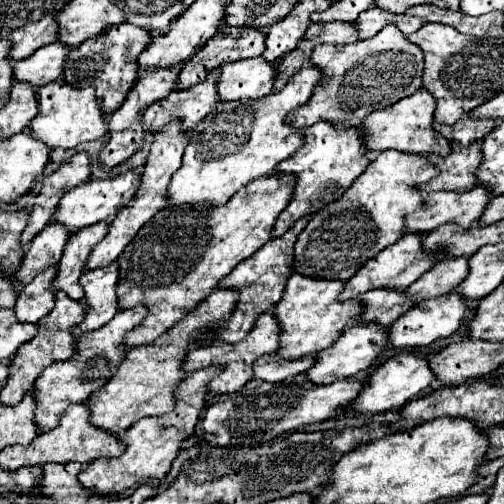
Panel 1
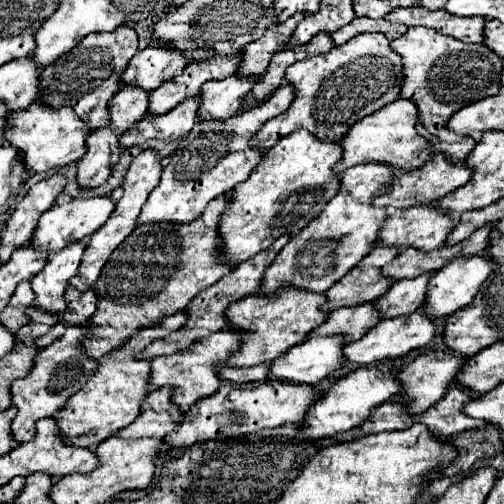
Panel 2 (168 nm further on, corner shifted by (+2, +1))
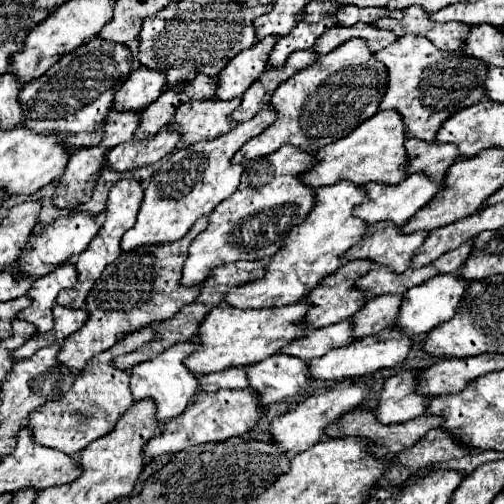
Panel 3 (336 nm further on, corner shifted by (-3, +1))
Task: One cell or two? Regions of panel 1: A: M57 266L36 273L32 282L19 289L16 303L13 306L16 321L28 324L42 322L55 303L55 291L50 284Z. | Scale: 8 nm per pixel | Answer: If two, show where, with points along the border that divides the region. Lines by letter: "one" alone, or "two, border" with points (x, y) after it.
A: one

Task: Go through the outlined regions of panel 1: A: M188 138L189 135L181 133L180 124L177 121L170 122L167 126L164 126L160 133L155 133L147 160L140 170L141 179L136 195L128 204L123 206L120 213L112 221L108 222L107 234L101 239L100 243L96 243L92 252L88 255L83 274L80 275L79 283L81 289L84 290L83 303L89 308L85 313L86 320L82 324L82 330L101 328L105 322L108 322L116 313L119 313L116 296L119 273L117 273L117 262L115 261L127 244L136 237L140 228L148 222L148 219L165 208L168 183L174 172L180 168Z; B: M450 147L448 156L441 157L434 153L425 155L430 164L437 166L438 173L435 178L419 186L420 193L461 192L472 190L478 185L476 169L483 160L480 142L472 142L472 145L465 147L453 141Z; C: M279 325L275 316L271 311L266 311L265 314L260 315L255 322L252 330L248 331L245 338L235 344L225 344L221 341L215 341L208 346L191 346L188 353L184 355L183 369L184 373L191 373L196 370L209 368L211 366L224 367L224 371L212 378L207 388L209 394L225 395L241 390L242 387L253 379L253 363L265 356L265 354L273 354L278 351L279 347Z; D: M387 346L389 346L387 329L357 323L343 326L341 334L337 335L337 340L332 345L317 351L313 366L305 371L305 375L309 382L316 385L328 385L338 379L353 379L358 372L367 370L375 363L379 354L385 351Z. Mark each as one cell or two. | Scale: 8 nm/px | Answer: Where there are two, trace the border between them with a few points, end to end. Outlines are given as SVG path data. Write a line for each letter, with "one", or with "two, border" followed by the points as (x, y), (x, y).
A: two, border (114, 261), (102, 267), (84, 271)
B: one
C: one
D: one

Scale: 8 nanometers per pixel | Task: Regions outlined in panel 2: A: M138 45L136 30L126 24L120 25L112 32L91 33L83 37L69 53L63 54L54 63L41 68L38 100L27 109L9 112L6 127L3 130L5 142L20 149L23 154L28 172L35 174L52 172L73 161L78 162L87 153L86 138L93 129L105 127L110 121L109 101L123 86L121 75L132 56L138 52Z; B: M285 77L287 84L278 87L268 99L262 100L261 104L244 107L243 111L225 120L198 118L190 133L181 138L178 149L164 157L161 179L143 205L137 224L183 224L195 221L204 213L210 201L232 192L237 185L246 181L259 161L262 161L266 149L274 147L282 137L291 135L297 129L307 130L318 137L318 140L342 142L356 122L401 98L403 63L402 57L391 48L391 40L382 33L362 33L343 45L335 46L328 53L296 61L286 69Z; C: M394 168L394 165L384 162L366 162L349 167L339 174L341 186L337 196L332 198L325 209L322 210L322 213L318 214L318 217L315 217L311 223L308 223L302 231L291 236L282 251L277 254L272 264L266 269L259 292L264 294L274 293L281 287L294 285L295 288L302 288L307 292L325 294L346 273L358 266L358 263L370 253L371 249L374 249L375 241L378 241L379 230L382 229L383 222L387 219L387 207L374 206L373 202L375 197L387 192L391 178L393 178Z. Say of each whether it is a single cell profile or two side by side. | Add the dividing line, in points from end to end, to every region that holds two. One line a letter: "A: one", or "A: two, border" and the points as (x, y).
A: two, border (37, 101), (40, 100), (51, 107), (67, 105), (87, 124), (91, 131)
B: two, border (287, 84), (294, 87), (294, 98), (288, 108), (270, 118), (250, 142), (263, 151)
C: one

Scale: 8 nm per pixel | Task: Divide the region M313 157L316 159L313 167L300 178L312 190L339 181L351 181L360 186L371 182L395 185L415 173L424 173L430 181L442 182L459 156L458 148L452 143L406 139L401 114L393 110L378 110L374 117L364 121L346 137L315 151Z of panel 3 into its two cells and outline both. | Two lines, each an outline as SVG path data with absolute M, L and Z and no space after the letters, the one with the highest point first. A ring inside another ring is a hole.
M378 110L374 117L364 121L346 137L315 151L313 157L316 162L301 175L300 180L312 190L334 185L339 181L351 181L360 186L371 182L395 185L408 177L405 140L401 114L393 110Z
M406 139L407 175L424 173L433 182L442 182L445 173L459 157L458 148L452 143L436 143Z

